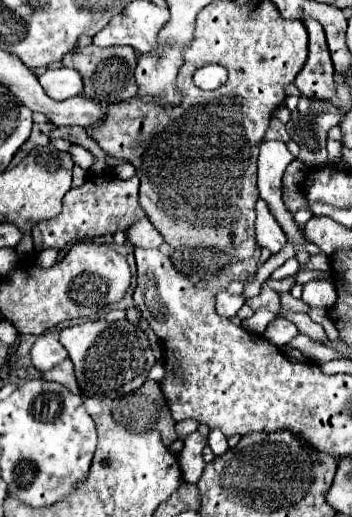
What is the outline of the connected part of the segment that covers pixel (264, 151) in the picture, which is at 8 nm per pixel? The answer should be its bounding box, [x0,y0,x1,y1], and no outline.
[259,140,309,270]

